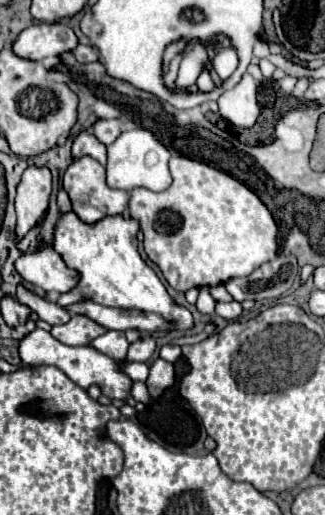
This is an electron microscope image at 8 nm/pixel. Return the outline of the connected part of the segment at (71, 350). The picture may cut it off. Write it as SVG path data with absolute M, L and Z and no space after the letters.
M35 328L31 334L27 334L21 340L21 344L19 344L19 356L21 356L21 362L29 364L29 366L39 366L39 364L57 366L75 384L79 384L85 390L91 384L97 384L97 386L101 386L103 394L107 398L111 398L111 400L125 398L129 394L129 388L131 388L131 378L127 378L121 372L119 362L111 360L109 356L105 356L105 354L101 354L95 348L89 348L89 346L67 346L67 344L61 344L57 338L51 336L51 332L45 332L45 330L39 330L39 328Z

